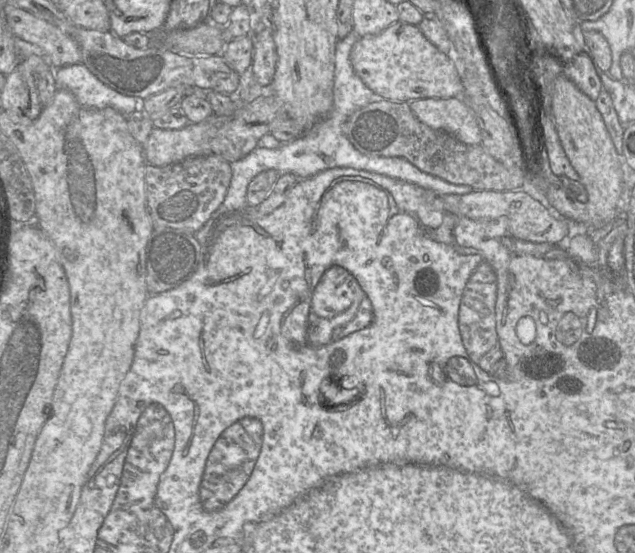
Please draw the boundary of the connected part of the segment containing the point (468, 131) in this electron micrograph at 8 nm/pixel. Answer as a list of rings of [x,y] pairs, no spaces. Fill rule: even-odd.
[[[461,97],[410,101],[410,109],[428,127],[446,132],[467,145],[480,145],[482,133],[472,109]]]

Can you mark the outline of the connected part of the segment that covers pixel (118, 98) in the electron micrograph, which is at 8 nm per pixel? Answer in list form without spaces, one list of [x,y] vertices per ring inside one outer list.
[[[82,63],[55,69],[58,88],[70,91],[86,108],[114,108],[125,116],[140,110],[143,100],[119,94],[100,82]]]

